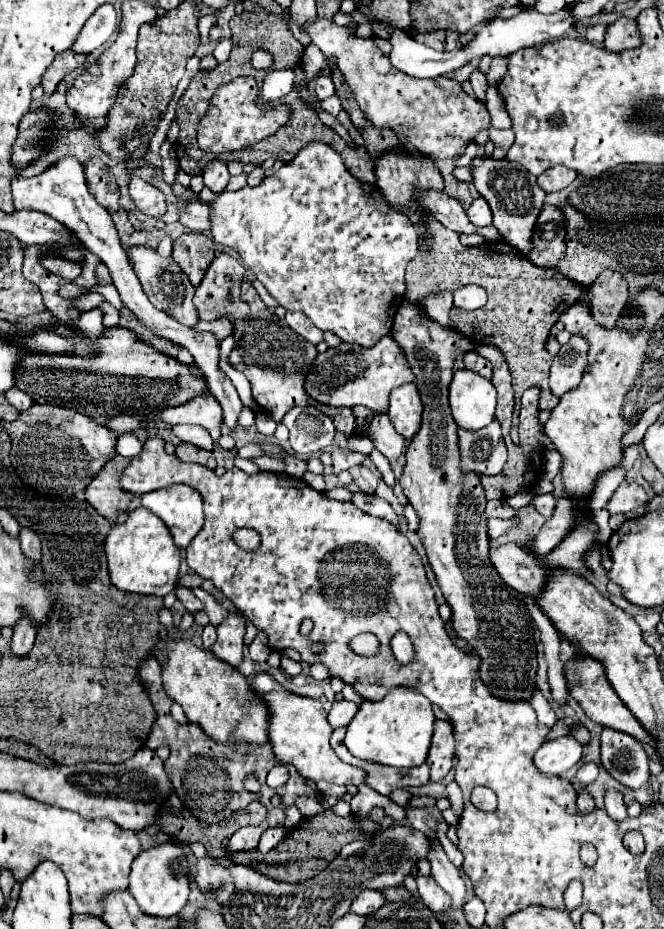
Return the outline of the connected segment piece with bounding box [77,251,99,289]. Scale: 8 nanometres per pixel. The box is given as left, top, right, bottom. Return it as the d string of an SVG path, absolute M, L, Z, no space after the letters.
M85 251L85 267L83 267L83 271L81 271L81 275L77 277L77 285L81 287L81 289L91 289L97 281L95 281L95 265L99 265L99 261L97 261L97 257L93 257L93 253L89 253L89 251Z

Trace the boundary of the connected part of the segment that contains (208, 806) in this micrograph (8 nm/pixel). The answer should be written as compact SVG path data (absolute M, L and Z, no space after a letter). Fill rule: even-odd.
M147 657L139 663L141 667L139 671L139 679L141 683L147 687L149 699L157 711L157 723L153 725L153 731L147 739L147 747L157 749L161 745L167 745L171 749L169 759L165 761L165 771L175 787L175 793L179 795L179 799L183 801L183 805L193 811L193 815L197 815L197 819L201 819L203 823L219 823L223 819L227 819L231 813L247 807L253 801L259 801L267 807L267 827L275 827L275 825L283 825L285 821L285 807L293 805L297 795L311 795L321 799L321 791L317 789L317 785L313 781L303 779L297 771L293 771L293 765L289 765L289 779L285 783L285 787L279 791L281 795L281 805L273 807L269 803L269 799L273 797L273 791L265 785L265 777L267 773L279 765L279 761L273 757L273 751L267 745L245 745L245 743L217 743L213 739L209 739L205 735L205 731L199 725L187 723L187 725L179 725L177 721L173 721L169 709L173 699L169 699L169 695L165 695L163 687L161 687L161 669L155 657ZM251 771L257 773L259 781L261 781L261 791L259 793L249 793L243 789L241 781L245 775L249 775Z

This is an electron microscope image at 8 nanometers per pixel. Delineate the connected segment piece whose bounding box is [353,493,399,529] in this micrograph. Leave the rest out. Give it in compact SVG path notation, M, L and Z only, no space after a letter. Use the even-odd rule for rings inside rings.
M355 493L353 497L353 505L359 507L361 511L365 511L367 515L373 515L373 517L381 517L385 519L387 523L391 523L395 529L399 529L399 517L397 513L393 511L393 507L379 499L377 495L367 495L367 493Z

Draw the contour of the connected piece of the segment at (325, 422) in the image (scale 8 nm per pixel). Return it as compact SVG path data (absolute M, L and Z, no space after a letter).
M293 407L281 423L289 429L289 443L299 455L321 453L333 445L335 425L315 407Z

